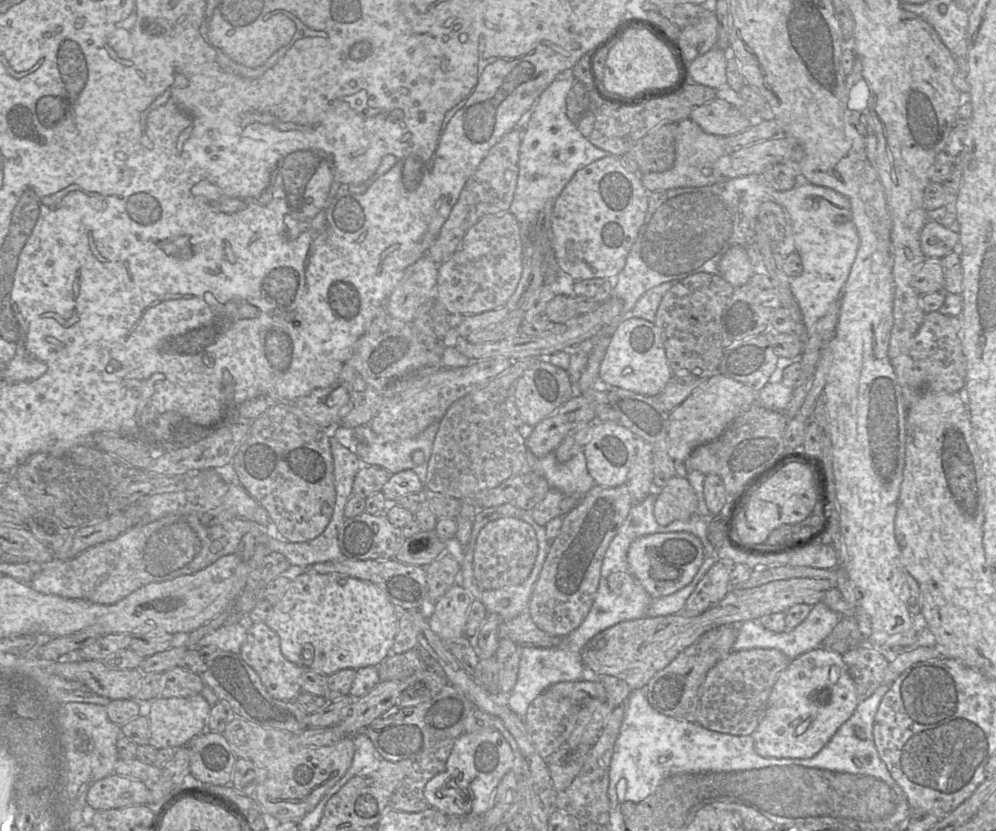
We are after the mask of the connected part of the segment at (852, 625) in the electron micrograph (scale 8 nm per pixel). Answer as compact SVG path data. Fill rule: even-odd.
M849 616L841 617L822 646L843 655L862 644L868 644L868 639L862 634L855 616Z

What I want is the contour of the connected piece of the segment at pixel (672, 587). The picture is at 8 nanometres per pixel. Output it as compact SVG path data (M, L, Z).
M688 532L645 535L635 539L627 551L630 573L652 599L671 595L694 579L704 561L704 548L699 538Z

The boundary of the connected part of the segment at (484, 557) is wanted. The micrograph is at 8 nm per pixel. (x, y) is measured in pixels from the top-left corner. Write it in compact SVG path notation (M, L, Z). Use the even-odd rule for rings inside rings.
M504 517L488 522L479 532L473 555L473 575L484 590L515 586L529 576L538 552L534 528L515 517Z

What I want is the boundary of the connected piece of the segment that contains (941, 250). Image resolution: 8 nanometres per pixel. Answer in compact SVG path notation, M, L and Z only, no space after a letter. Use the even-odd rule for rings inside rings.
M928 220L920 234L921 249L926 258L943 258L959 246L959 233L955 227L945 227Z

